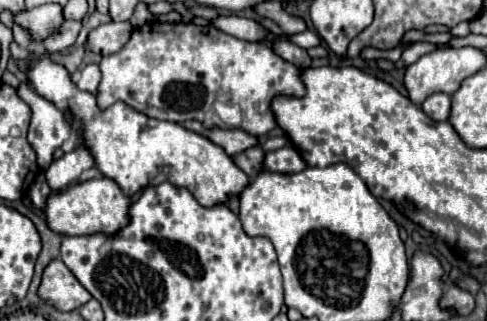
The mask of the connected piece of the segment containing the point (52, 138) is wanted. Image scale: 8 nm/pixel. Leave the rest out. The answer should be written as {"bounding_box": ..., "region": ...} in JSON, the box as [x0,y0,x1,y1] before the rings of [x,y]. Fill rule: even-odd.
{"bounding_box":[17,82,71,170],"region":[[[21,82],[17,88],[17,94],[29,104],[33,110],[31,126],[27,140],[37,152],[37,162],[43,170],[47,170],[53,162],[53,152],[63,146],[63,142],[71,134],[71,122],[69,116],[57,108],[53,102],[39,96],[29,84]]]}

